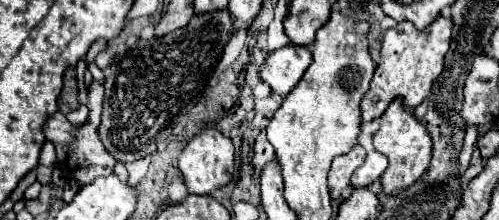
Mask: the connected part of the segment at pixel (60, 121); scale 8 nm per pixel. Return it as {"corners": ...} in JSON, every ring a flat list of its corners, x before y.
{"corners":[[92,81,90,89,88,89,88,109,90,109,90,115,88,115,88,121,84,125,80,125,80,127,68,125,68,119,60,111,54,113,46,121,46,125,44,125,46,139,56,145,60,169,68,171,68,175,72,179,76,179,80,185,92,183,100,175,104,175,104,177,110,175,112,169,114,169,114,165,116,165,116,159,106,151,106,147,100,141,100,135,98,135,100,115,102,115,102,103,104,103,104,87,102,87,102,83]]}

